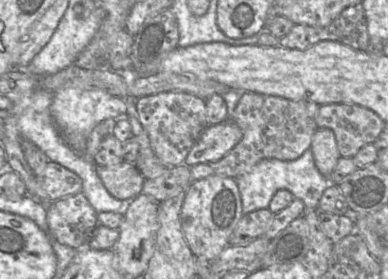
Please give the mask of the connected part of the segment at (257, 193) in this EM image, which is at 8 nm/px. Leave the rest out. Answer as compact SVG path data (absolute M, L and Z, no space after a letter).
M311 149L305 150L294 160L263 159L234 179L240 192L243 214L268 208L272 197L280 189L289 190L294 198L302 200L307 208L317 210L323 192L329 186L336 185L317 169Z

